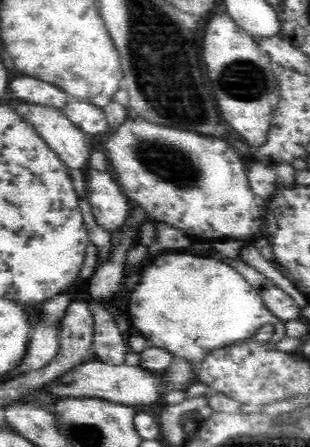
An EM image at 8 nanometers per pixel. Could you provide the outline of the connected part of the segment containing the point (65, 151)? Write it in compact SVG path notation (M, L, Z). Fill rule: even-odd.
M19 104L17 110L23 118L35 124L39 134L69 168L75 170L87 164L91 154L90 141L64 110L41 104Z

